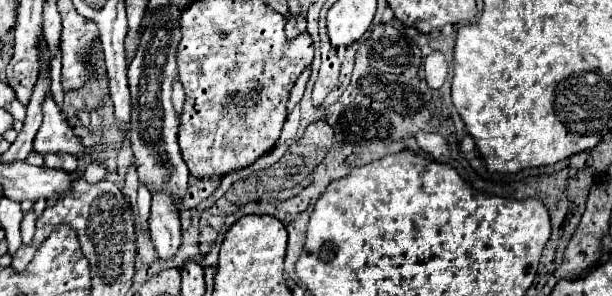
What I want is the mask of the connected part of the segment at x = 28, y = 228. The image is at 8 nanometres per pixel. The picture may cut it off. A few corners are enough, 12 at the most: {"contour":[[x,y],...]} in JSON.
{"contour":[[34,213],[24,215],[20,231],[22,243],[34,237]]}

